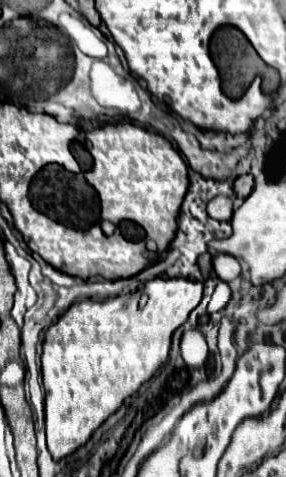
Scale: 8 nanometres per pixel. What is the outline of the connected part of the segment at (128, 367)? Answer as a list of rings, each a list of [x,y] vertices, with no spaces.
[[[153,278],[141,290],[129,296],[115,296],[105,302],[83,300],[71,306],[45,334],[41,372],[45,388],[45,426],[47,426],[47,448],[53,460],[61,460],[83,444],[89,442],[93,432],[115,414],[123,400],[133,396],[143,382],[151,380],[153,374],[169,358],[173,332],[189,318],[191,310],[199,304],[203,286],[185,278]]]

